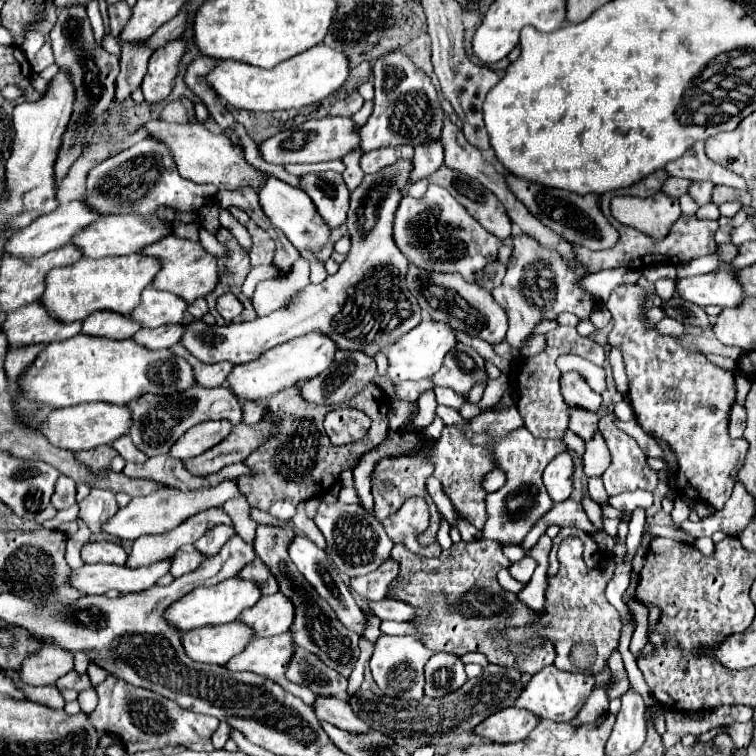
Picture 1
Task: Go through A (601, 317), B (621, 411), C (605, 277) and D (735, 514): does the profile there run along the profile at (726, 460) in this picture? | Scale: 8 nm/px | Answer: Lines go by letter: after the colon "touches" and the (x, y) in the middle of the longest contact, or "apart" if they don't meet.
A: touches (608, 310)
B: touches (633, 409)
C: touches (617, 286)
D: touches (729, 499)

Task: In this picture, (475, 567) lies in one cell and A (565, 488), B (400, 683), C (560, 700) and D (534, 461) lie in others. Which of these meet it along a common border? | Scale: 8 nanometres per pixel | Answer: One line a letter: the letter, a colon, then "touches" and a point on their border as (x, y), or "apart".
A: apart
B: touches (425, 645)
C: touches (542, 668)
D: touches (490, 539)

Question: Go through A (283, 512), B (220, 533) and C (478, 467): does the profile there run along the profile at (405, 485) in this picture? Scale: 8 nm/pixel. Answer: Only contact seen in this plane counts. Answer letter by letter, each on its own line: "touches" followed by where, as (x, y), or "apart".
A: apart
B: apart
C: touches (433, 466)

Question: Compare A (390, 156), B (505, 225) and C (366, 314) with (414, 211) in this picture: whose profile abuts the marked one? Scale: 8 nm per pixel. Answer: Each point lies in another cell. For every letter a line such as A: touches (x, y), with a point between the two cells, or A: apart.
A: apart
B: touches (457, 202)
C: touches (393, 232)

